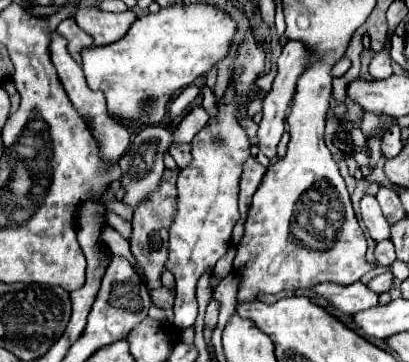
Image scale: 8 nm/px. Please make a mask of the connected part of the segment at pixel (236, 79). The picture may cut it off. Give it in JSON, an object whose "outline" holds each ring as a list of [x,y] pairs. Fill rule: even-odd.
{"outline":[[[256,28],[244,34],[236,52],[236,74],[232,74],[234,98],[228,104],[218,104],[218,116],[212,116],[208,124],[192,140],[192,162],[178,176],[178,214],[170,226],[170,256],[168,270],[176,276],[176,302],[174,302],[174,326],[186,330],[194,324],[198,314],[196,284],[200,276],[214,268],[216,262],[230,248],[234,224],[238,222],[238,180],[242,166],[250,156],[250,140],[246,130],[238,122],[242,104],[250,98],[256,78],[264,70],[266,52],[262,40],[256,36]]]}

